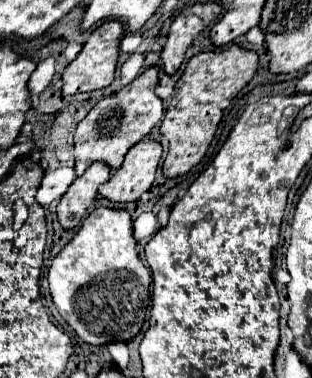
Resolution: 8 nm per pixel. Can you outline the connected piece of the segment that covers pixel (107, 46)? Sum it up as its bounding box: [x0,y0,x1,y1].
[62,20,124,96]

